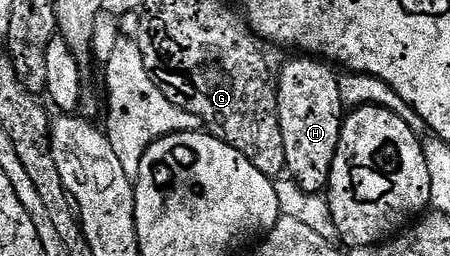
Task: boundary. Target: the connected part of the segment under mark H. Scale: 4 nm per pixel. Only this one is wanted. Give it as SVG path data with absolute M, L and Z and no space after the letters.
M292 57L275 80L278 125L282 125L282 149L286 153L284 165L287 174L292 174L293 181L308 195L327 188L334 165L340 125L346 114L338 97L339 84L337 72L315 57Z

